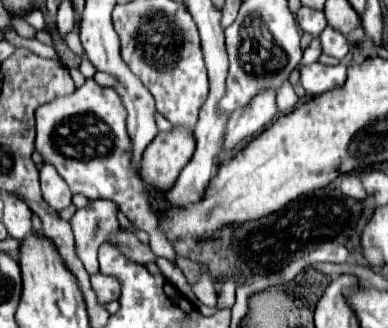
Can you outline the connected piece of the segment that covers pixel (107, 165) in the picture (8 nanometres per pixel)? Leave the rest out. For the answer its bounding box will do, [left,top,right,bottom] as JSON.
[35,79,177,265]

